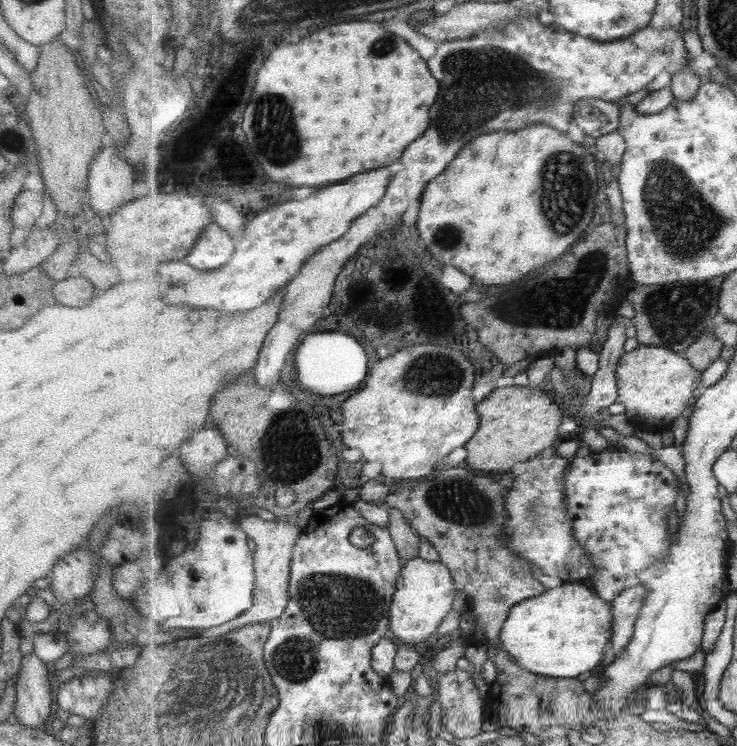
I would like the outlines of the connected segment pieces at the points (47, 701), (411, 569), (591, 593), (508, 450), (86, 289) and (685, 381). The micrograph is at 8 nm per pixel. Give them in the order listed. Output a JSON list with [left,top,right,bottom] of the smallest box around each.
[[11,651,51,729],[390,558,459,648],[501,584,614,679],[467,385,565,472],[52,276,96,306],[616,344,702,433]]

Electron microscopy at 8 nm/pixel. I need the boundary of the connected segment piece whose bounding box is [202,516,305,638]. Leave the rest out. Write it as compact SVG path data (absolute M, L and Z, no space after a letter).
M259 516L251 518L239 518L239 524L243 531L256 545L254 552L254 566L256 573L256 590L254 591L254 605L246 610L239 618L227 622L216 628L208 628L202 633L202 637L221 637L239 628L245 628L248 624L271 622L282 616L290 601L291 566L294 558L294 548L302 538L304 530L293 520L279 518L277 522L266 522Z

